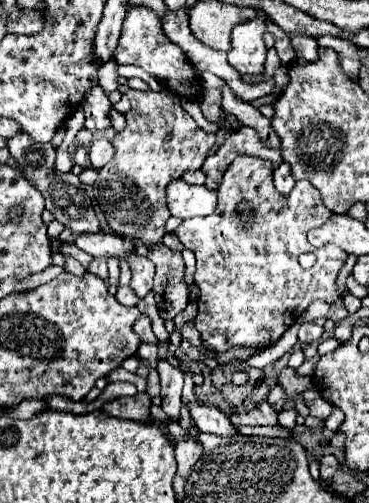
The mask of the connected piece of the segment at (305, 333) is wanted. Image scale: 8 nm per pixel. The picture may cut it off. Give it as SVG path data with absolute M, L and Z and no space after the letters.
M301 324L299 328L299 340L305 344L321 340L321 334L323 334L323 326L319 324Z

